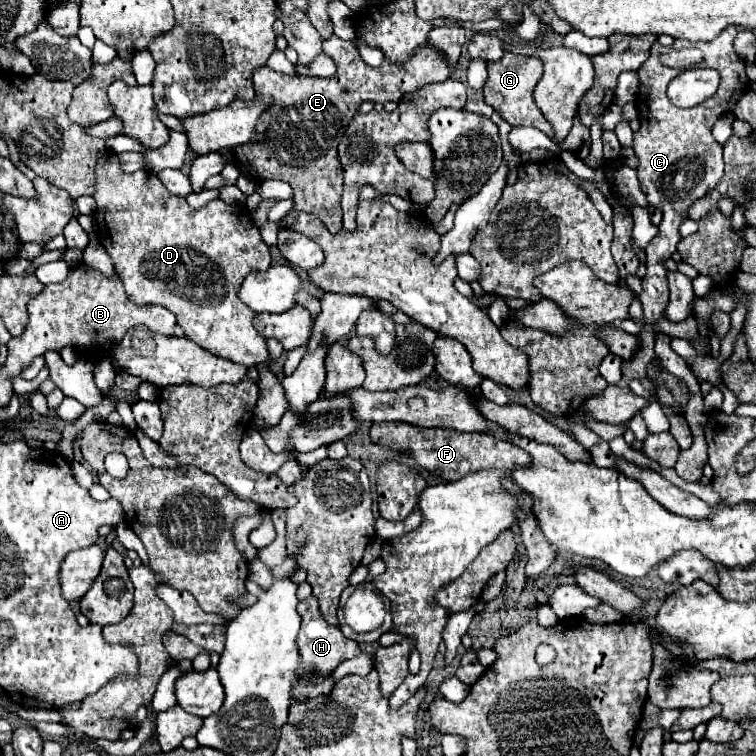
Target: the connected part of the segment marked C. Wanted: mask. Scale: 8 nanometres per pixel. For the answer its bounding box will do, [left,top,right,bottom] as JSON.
[633,26,749,320]

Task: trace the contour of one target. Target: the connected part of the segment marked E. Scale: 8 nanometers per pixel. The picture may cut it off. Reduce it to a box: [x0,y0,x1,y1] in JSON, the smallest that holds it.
[237,36,451,232]

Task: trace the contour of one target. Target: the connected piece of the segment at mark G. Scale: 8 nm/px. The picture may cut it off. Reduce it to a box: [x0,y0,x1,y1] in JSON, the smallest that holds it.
[483,52,553,138]

